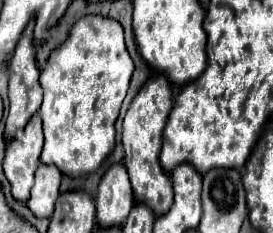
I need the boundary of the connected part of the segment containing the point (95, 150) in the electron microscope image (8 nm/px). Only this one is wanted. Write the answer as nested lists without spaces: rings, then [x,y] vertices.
[[[84,16],[72,26],[68,38],[50,54],[44,70],[40,72],[40,86],[44,90],[44,100],[38,114],[44,122],[44,138],[46,138],[40,158],[42,164],[54,164],[62,174],[68,176],[80,176],[98,170],[102,160],[114,148],[114,122],[126,98],[132,72],[134,62],[126,50],[124,28],[120,22],[108,16]]]

